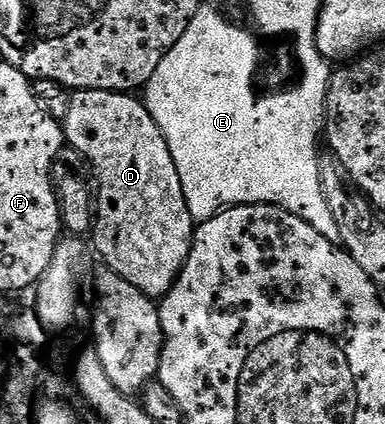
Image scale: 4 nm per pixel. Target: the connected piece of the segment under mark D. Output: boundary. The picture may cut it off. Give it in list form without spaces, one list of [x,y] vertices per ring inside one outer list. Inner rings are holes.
[[[80,89],[70,94],[71,102],[67,105],[67,114],[61,117],[63,126],[63,135],[68,146],[71,145],[79,153],[84,153],[91,160],[91,165],[95,168],[95,177],[99,180],[99,189],[97,185],[97,196],[93,201],[93,238],[95,237],[95,245],[93,241],[93,249],[103,256],[102,264],[106,268],[111,269],[117,275],[121,275],[121,279],[125,279],[129,283],[133,283],[133,287],[137,287],[137,291],[141,291],[146,297],[152,299],[162,299],[167,296],[175,285],[180,271],[185,267],[185,263],[191,254],[191,244],[195,238],[195,230],[197,223],[189,215],[189,207],[185,203],[185,191],[181,191],[181,175],[177,175],[177,163],[173,163],[173,155],[169,151],[169,143],[165,143],[165,135],[161,135],[161,127],[157,127],[157,123],[153,119],[153,115],[149,115],[146,104],[142,100],[139,101],[138,96],[131,93],[114,93],[113,91],[97,91],[96,89]]]

